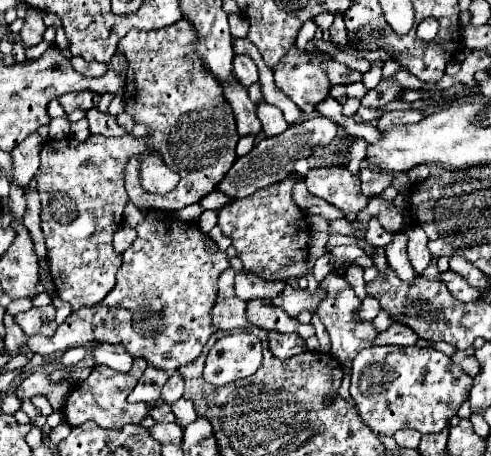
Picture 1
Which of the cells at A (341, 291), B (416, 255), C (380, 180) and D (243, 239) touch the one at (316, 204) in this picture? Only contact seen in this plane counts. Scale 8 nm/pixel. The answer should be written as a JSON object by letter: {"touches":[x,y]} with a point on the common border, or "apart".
{"A":"apart","B":"apart","C":"apart","D":{"touches":[293,199]}}

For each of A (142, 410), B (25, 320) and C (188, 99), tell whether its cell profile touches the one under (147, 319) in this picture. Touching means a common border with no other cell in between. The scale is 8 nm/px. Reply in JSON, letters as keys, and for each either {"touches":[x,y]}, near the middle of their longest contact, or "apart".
{"A":{"touches":[144,359]},"B":{"touches":[44,335]},"C":{"touches":[168,211]}}

